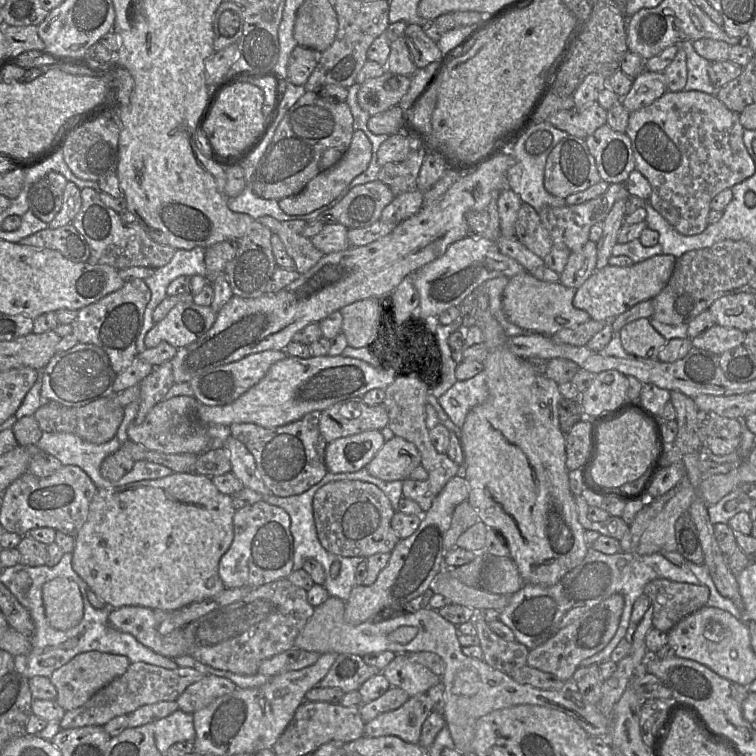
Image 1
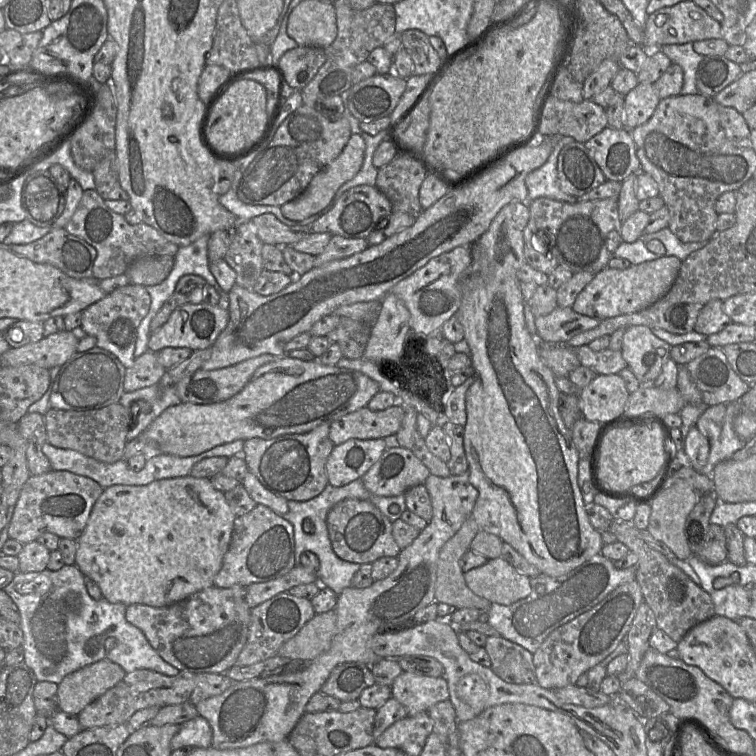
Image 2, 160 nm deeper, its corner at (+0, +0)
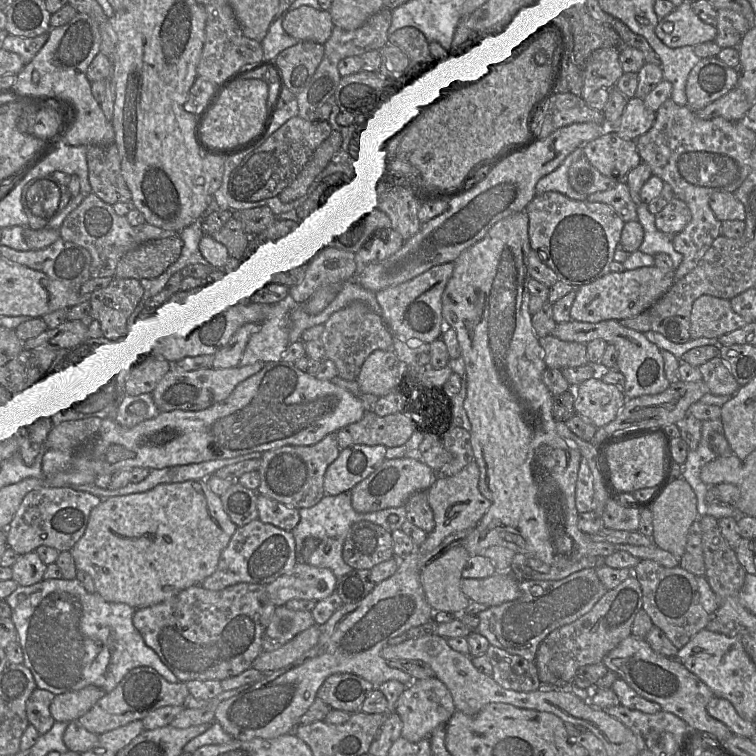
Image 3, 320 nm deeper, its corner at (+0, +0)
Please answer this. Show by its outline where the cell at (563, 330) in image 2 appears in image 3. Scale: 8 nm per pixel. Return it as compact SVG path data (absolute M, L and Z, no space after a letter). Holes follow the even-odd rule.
M570 320L557 324L551 335L562 341L587 344L594 339L602 339L607 344L614 345L618 351L616 369L625 378L623 393L626 399L659 394L670 385L665 376L664 361L660 349L650 342L643 333L622 326L618 320L604 320L597 323Z

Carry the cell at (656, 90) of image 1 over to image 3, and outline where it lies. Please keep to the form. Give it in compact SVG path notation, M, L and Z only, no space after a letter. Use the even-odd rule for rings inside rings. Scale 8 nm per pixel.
M632 97L627 100L626 106L617 124L615 126L607 127L609 129L614 129L622 138L635 140L652 127L654 120L655 112L645 106L643 99Z

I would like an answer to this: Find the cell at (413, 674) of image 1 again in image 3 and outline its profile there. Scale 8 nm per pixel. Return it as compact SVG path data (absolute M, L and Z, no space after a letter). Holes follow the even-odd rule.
M434 676L413 680L410 685L407 685L396 702L395 712L402 721L401 736L410 742L418 742L429 738L437 726L447 724L456 709L448 688Z

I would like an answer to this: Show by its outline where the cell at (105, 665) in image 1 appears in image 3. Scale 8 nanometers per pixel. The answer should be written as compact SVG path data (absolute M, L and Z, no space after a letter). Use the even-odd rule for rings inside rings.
M94 685L81 690L56 695L50 712L57 722L71 722L87 713L106 692Z

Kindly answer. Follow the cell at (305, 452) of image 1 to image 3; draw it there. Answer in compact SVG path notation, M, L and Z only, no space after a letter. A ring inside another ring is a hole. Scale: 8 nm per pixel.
M332 432L311 446L287 445L264 452L257 470L260 476L257 493L297 510L310 508L319 503L325 496L326 470L341 451L338 447L337 437L337 432Z

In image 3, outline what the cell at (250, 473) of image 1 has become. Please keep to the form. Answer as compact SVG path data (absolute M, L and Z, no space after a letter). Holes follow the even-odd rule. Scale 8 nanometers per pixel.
M258 494L258 519L280 529L292 531L300 521L299 511L274 499Z

